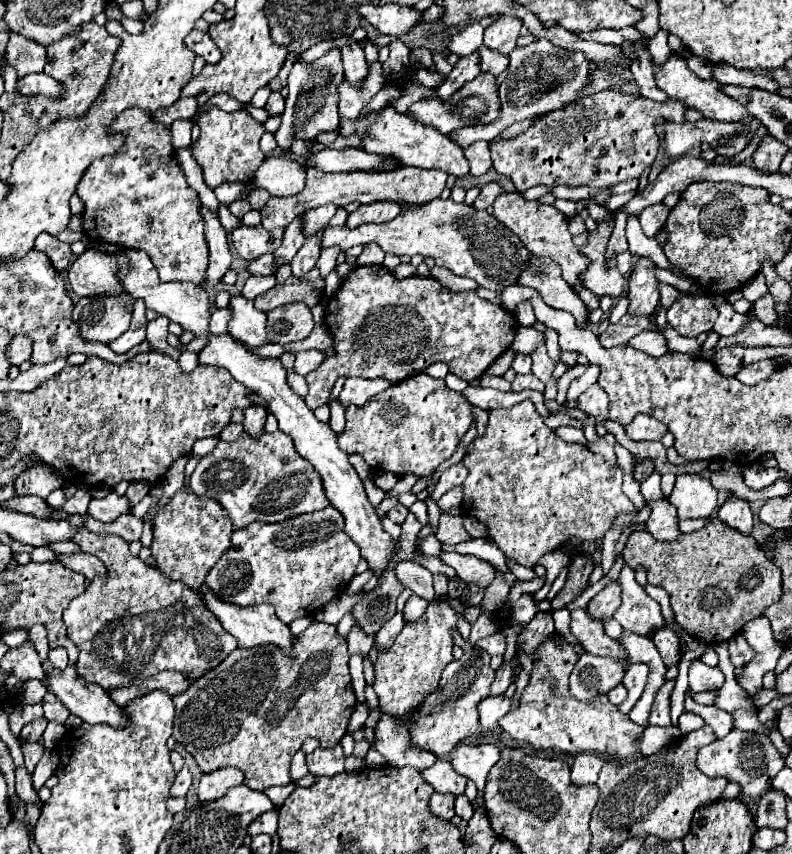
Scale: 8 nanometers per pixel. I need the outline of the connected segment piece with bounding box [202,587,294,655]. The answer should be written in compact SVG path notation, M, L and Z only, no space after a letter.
M202 587L202 593L204 593L204 601L206 601L206 607L216 613L216 617L220 619L222 627L234 635L238 639L238 647L240 649L248 649L248 647L254 647L254 645L276 645L280 647L286 655L292 653L294 649L294 635L290 631L290 627L286 623L282 623L272 605L256 605L256 607L236 607L236 605L228 605L224 601L220 601L218 597L214 597L206 587Z

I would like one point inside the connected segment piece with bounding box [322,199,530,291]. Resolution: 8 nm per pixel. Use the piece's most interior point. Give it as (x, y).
(471, 243)

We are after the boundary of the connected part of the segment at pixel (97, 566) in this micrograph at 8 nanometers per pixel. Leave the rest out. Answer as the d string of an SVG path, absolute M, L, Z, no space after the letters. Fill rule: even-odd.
M76 553L76 555L58 555L60 563L64 563L68 569L84 575L88 581L96 579L96 577L106 577L108 569L104 567L104 563L92 555L86 553Z

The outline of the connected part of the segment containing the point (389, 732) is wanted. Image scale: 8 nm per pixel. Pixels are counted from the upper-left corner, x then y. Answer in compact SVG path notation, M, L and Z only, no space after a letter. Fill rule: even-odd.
M380 713L380 721L374 729L374 735L376 735L374 747L378 749L378 753L384 755L390 767L396 769L412 767L422 773L424 769L436 763L436 755L410 747L408 731L406 729L396 731L396 719L392 715ZM404 749L412 749L412 751L404 751Z

